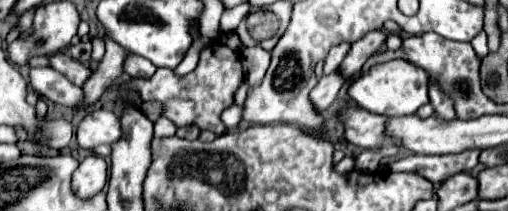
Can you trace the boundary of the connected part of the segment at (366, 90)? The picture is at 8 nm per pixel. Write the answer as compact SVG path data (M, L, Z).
M390 60L384 64L376 64L368 72L362 72L358 78L354 78L348 86L348 96L368 112L388 118L406 116L428 104L428 84L430 78L426 72L422 72L422 68L408 64L406 60Z

